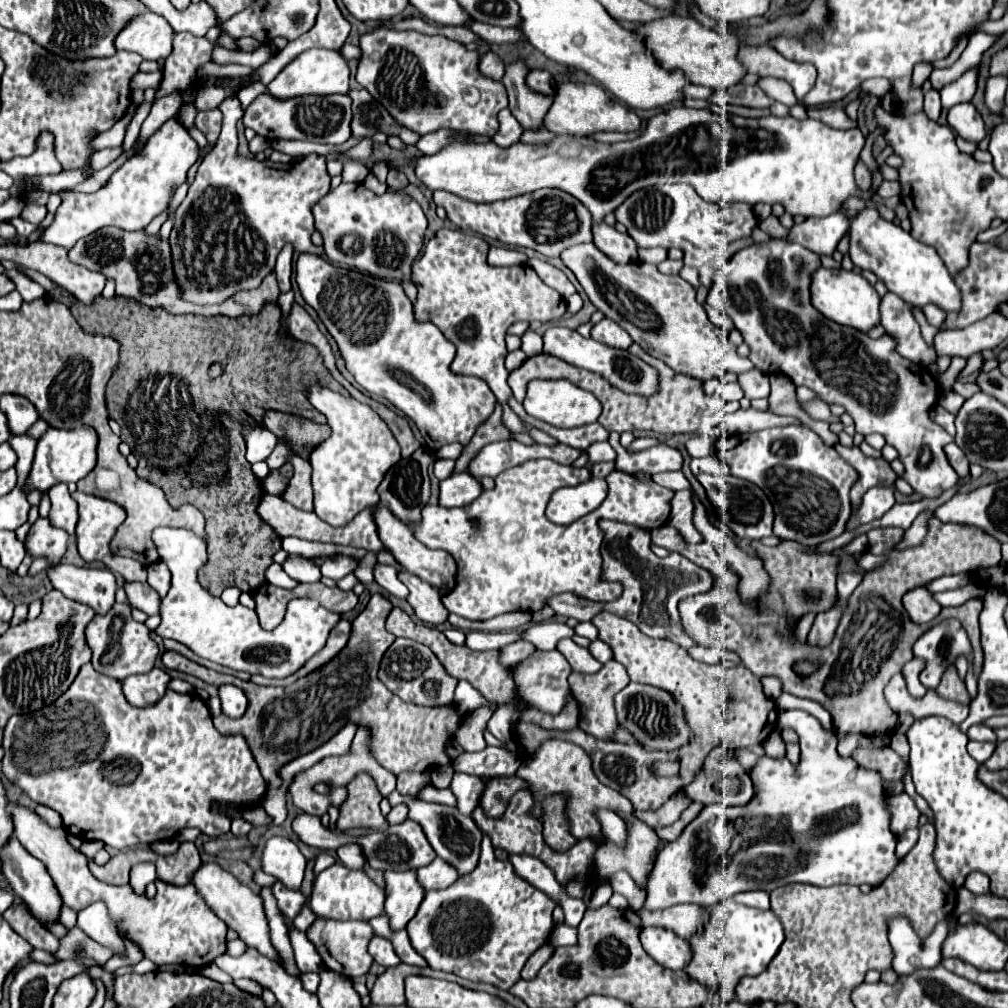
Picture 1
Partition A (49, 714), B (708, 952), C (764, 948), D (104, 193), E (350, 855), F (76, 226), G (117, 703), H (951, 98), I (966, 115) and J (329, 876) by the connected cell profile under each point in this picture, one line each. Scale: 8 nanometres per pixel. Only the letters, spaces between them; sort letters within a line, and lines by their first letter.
A G
B C
D F
E
H
I
J

